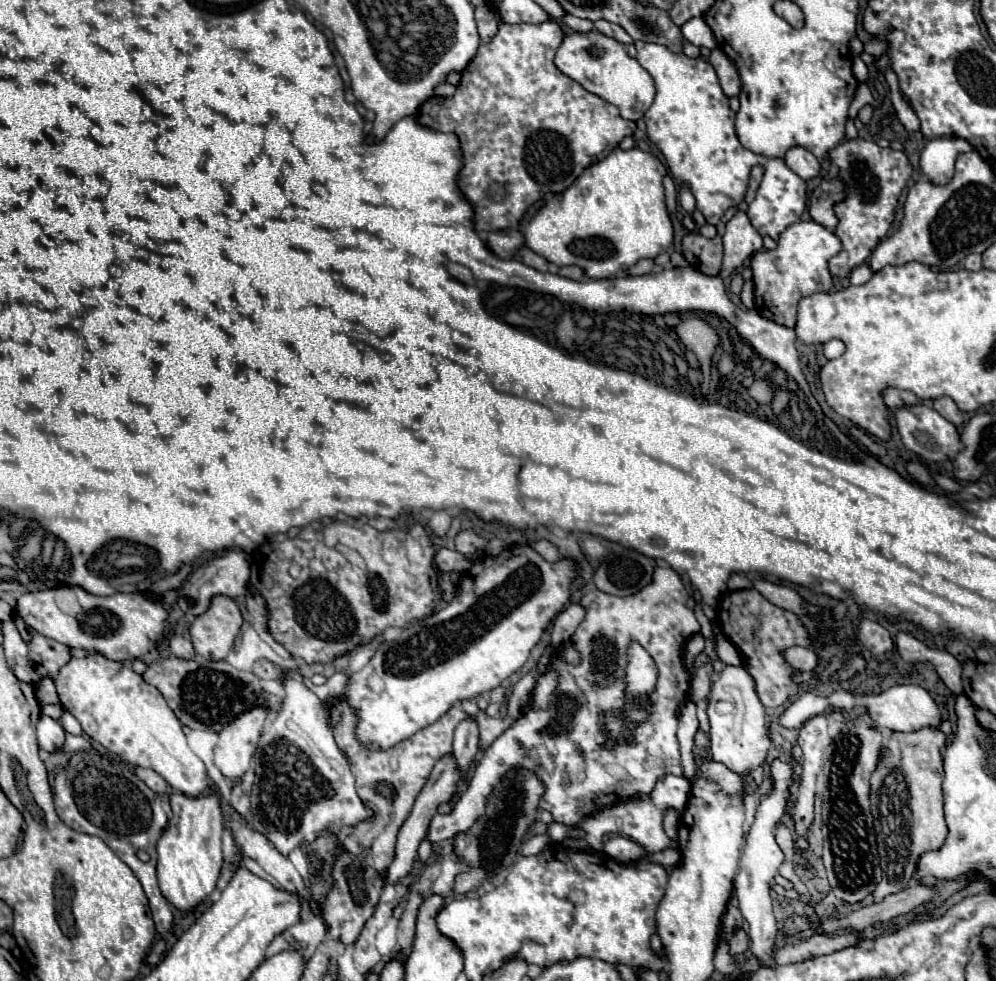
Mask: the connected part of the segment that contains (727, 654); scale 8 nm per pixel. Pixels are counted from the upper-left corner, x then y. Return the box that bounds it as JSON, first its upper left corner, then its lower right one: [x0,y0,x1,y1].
[717,635,743,665]

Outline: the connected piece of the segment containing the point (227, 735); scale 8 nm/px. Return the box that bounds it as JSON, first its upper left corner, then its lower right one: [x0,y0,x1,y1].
[215,707,267,781]

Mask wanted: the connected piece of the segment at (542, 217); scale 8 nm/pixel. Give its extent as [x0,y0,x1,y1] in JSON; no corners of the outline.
[521,147,673,279]

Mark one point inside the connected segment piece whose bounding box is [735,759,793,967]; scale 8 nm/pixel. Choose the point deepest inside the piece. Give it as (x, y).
(761, 860)

